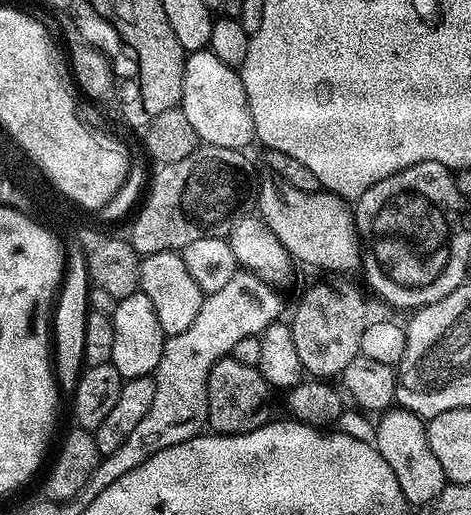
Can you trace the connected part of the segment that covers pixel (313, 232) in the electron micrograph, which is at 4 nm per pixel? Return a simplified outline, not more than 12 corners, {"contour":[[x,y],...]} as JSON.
{"contour":[[259,186],[257,213],[292,258],[331,275],[364,253],[336,193]]}

